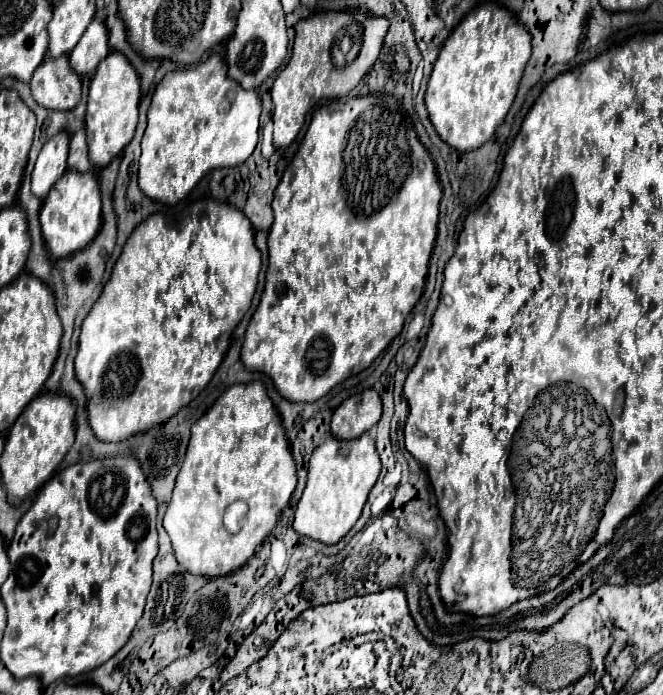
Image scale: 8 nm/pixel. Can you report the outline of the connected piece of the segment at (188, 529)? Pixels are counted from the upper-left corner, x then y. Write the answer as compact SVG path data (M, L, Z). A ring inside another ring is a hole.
M255 380L249 384L235 384L225 390L217 402L195 422L191 430L191 440L187 446L187 456L181 464L173 498L169 502L163 526L171 536L173 552L177 562L191 574L203 574L207 578L217 578L231 574L241 568L261 546L265 536L275 528L281 510L287 506L297 486L297 468L289 448L289 440L281 426L281 418L269 400L265 386ZM237 500L249 506L247 520L237 534L231 534L223 526L225 508Z

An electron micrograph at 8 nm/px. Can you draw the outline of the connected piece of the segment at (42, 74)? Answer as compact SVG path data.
M67 54L57 56L57 58L47 56L41 62L41 66L35 70L35 74L31 78L31 94L33 94L37 104L51 108L51 110L71 110L79 104L79 100L81 100L81 78L69 66Z

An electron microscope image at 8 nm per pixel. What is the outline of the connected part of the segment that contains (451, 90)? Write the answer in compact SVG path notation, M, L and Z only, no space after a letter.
M483 4L445 40L425 92L429 118L443 142L459 152L483 146L503 124L531 56L531 34L517 16L497 4Z

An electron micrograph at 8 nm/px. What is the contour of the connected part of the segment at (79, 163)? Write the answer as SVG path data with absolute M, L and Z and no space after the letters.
M77 130L71 136L71 146L69 146L69 170L79 170L79 172L89 172L93 168L87 152L87 142L85 142L85 130Z

